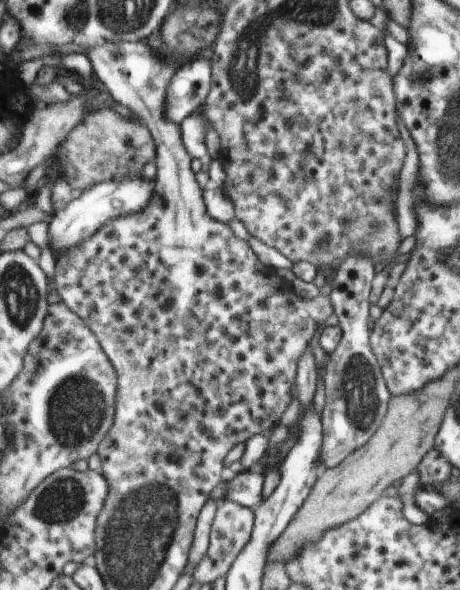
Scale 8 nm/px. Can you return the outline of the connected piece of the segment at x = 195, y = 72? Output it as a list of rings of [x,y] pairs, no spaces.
[[[205,57],[183,65],[175,73],[167,89],[166,115],[169,121],[180,125],[188,115],[202,109],[211,89],[211,74],[211,61]]]

